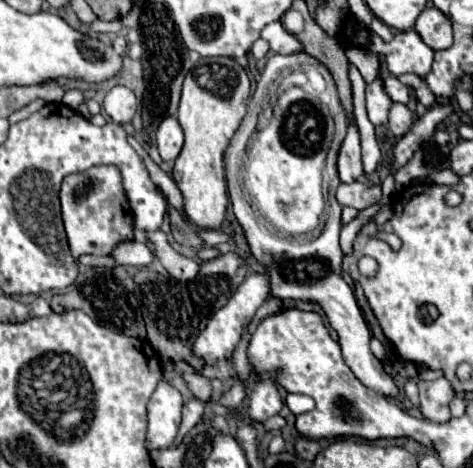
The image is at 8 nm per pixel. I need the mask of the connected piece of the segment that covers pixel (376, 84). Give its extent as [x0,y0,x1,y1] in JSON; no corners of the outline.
[366,77,392,127]

